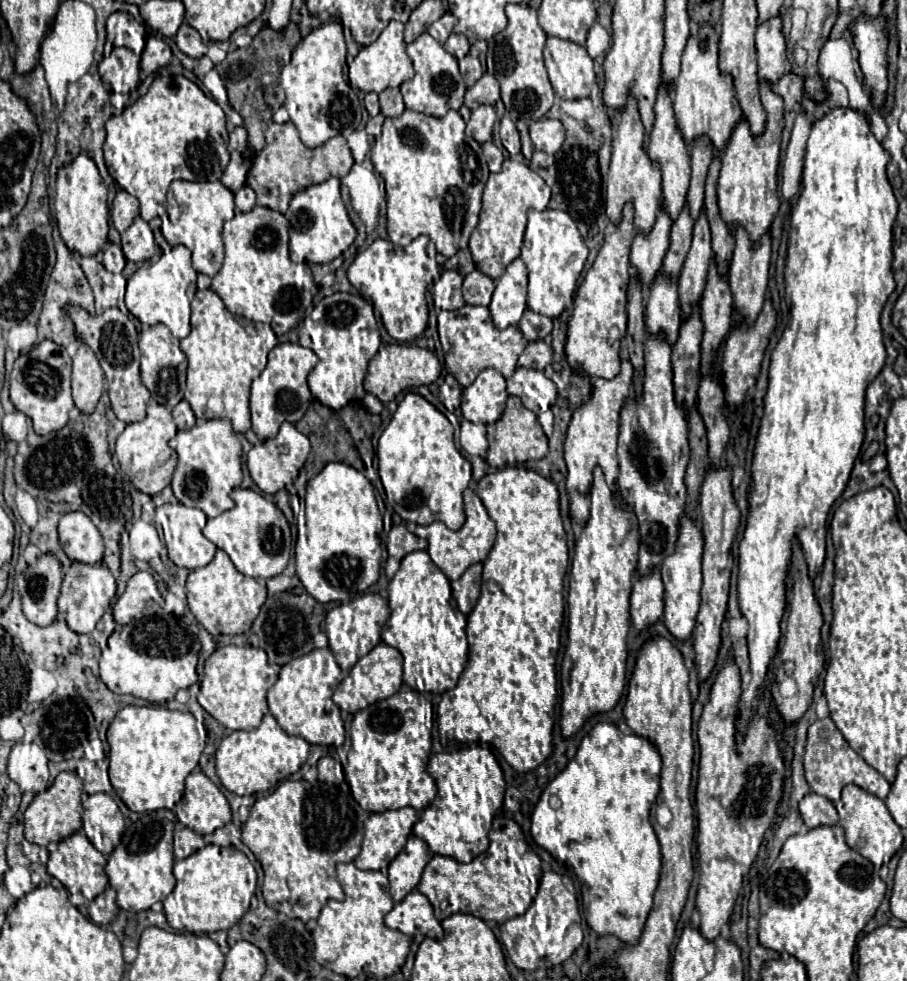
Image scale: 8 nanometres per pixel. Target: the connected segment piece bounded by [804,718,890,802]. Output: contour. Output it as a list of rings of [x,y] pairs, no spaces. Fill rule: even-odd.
[[[832,718],[816,720],[808,728],[808,742],[806,742],[806,752],[804,752],[804,770],[806,770],[806,782],[810,784],[812,792],[816,792],[832,802],[840,800],[840,792],[846,784],[856,784],[862,790],[866,790],[882,800],[890,792],[890,784],[886,782],[886,778],[880,772],[876,772],[872,766],[868,766],[864,762],[864,758],[860,758],[848,746],[848,742],[842,740],[842,734],[836,728],[836,724],[832,722]]]

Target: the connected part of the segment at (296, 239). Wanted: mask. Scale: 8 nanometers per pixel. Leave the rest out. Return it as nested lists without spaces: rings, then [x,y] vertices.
[[[328,178],[322,184],[314,184],[304,192],[298,192],[286,212],[290,222],[289,255],[292,262],[308,264],[328,264],[338,258],[356,238],[356,228],[352,226],[346,206],[340,198],[340,180]]]

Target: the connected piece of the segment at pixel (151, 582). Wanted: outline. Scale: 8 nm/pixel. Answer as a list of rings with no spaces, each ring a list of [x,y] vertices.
[[[138,572],[134,574],[124,594],[114,604],[114,620],[118,624],[128,624],[132,620],[140,620],[144,616],[152,616],[160,610],[162,596],[156,588],[156,580],[150,572]]]

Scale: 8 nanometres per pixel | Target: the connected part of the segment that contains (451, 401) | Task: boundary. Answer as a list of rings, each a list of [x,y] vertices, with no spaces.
[[[447,374],[439,387],[438,398],[446,409],[459,417],[462,387],[451,374]]]

